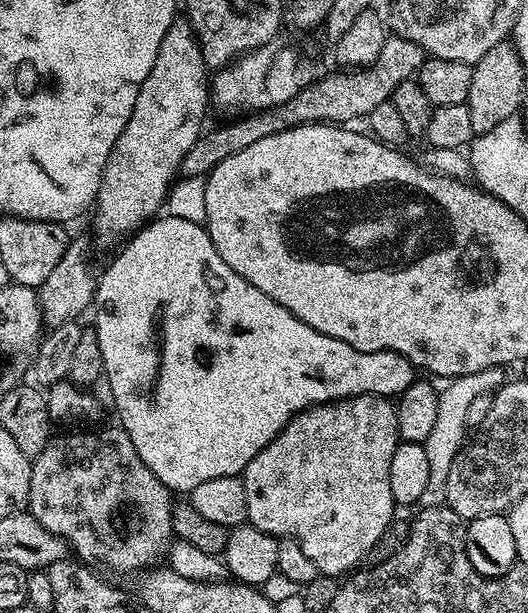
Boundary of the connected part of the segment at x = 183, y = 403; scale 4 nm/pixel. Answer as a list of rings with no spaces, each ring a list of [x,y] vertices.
[[[163,215],[138,229],[125,241],[126,249],[106,268],[106,273],[99,275],[94,290],[94,324],[92,330],[100,342],[102,370],[108,386],[112,386],[114,399],[113,411],[118,412],[117,423],[132,438],[132,446],[136,446],[136,454],[140,454],[140,462],[164,482],[171,493],[189,494],[193,488],[212,478],[225,476],[241,477],[246,471],[248,462],[260,454],[280,435],[282,428],[299,412],[315,404],[328,404],[331,400],[345,400],[348,396],[384,396],[397,398],[416,379],[416,369],[408,358],[395,352],[361,352],[355,348],[347,348],[344,342],[330,340],[328,334],[314,332],[312,326],[299,324],[298,319],[288,310],[275,306],[252,282],[244,282],[228,262],[220,258],[216,246],[212,246],[212,238],[206,233],[199,221],[185,220],[179,216]]]

